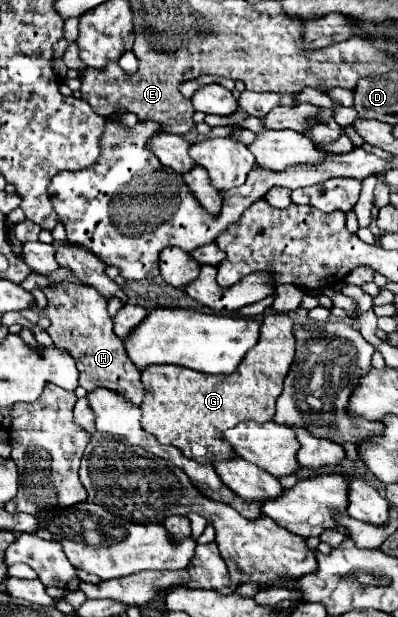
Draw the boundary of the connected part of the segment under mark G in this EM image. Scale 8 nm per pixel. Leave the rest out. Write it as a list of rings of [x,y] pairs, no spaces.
[[[267,315],[261,325],[259,343],[245,355],[235,375],[199,375],[187,367],[151,365],[141,371],[145,399],[141,405],[141,425],[155,435],[159,443],[173,445],[189,459],[203,463],[219,463],[235,457],[231,443],[223,439],[223,431],[241,421],[271,421],[275,415],[275,399],[283,391],[283,379],[295,357],[293,321],[287,315]]]

